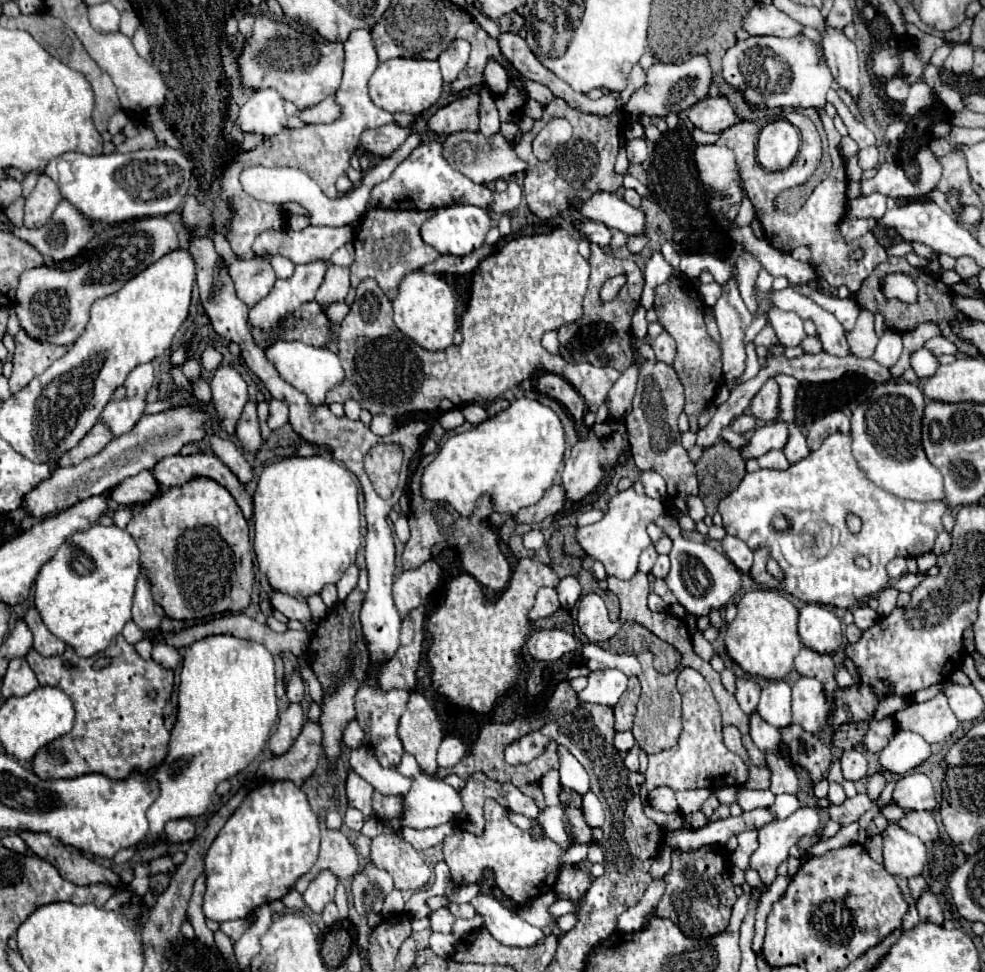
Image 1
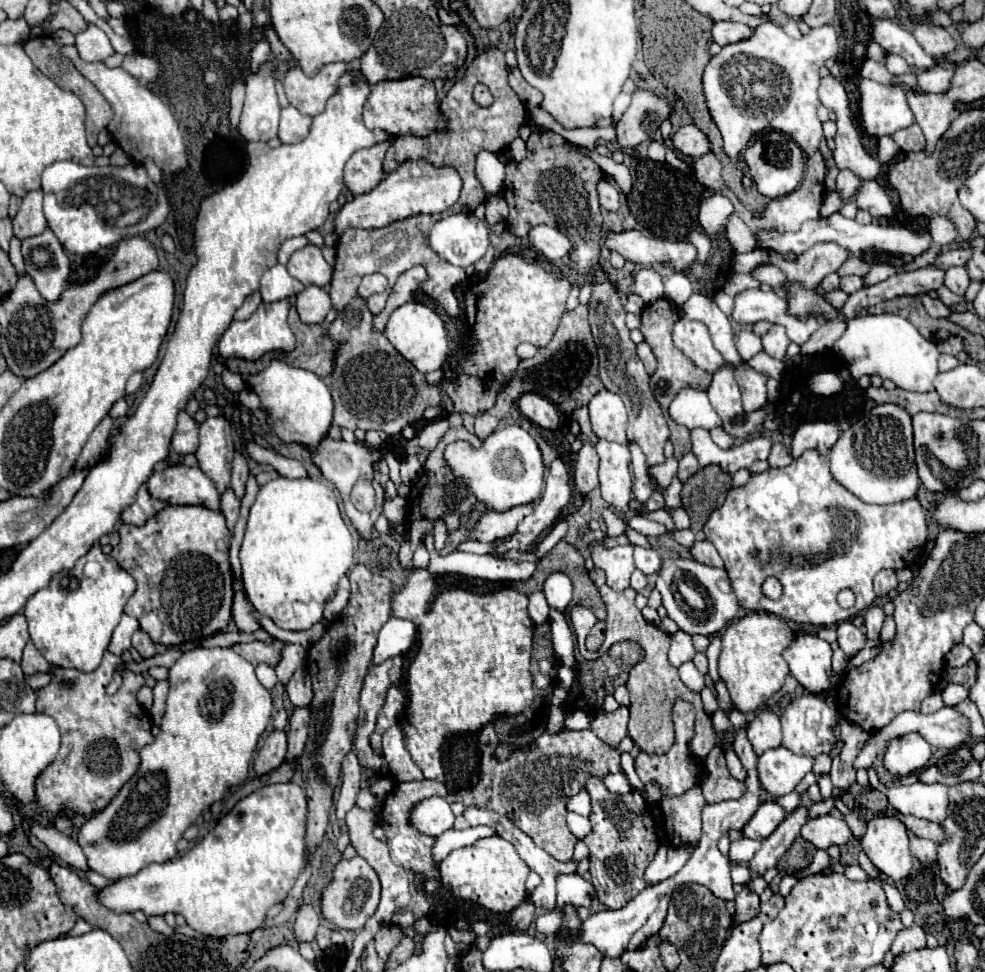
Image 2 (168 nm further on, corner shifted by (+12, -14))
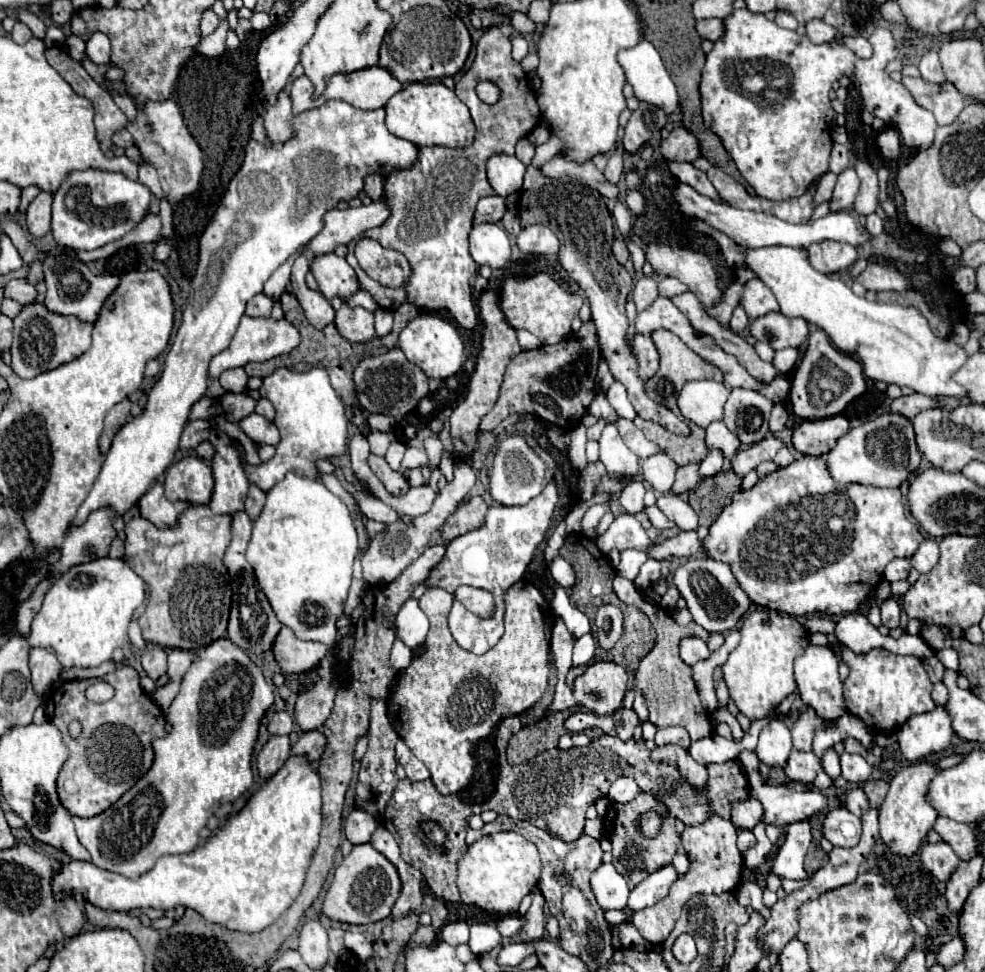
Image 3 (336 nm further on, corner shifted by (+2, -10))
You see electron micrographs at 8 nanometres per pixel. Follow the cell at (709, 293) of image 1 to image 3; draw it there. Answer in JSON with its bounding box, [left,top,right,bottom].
[741,278,777,320]

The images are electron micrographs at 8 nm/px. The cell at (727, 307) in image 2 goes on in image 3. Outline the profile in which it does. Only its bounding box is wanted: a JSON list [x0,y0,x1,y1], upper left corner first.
[731,306,749,334]

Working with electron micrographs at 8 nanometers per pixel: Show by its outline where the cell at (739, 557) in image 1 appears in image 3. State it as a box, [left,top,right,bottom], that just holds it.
[649,532,701,560]

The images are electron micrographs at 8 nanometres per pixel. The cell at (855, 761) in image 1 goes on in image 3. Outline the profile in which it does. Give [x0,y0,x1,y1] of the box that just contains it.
[841,752,871,784]

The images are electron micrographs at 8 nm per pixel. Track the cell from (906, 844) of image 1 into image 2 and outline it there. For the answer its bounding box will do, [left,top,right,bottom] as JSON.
[861,814,911,880]

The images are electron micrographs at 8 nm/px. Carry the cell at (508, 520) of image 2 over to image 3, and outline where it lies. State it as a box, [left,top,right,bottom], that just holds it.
[443,496,489,538]

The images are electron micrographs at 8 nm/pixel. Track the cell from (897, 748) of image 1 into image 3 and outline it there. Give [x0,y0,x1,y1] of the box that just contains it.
[897,706,953,762]

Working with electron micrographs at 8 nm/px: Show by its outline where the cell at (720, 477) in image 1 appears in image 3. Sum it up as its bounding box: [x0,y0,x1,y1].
[689,470,741,528]

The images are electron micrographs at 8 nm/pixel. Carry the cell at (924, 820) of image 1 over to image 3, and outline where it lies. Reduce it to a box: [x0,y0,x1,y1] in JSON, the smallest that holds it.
[921,842,959,882]

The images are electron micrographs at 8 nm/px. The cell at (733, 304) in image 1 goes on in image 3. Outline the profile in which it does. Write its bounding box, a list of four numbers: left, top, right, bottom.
[723,388,773,444]

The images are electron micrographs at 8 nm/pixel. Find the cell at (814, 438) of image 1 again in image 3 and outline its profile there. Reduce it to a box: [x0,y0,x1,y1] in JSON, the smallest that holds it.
[793,414,849,456]

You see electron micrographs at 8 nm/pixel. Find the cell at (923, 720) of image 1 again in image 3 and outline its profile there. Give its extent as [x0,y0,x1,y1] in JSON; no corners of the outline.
[931,682,949,706]

